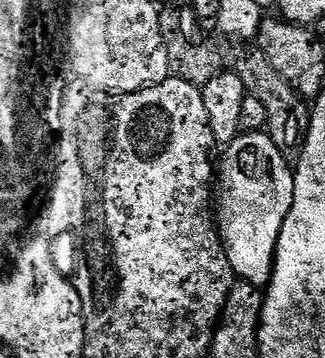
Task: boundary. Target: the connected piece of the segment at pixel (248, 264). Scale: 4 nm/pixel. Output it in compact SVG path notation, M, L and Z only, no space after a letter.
M260 131L239 135L225 151L216 175L216 222L235 276L262 289L270 282L280 229L284 229L284 217L288 217L288 209L292 209L292 163L276 149L270 134Z

